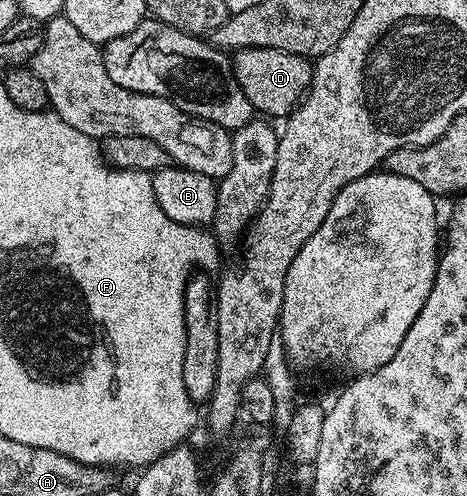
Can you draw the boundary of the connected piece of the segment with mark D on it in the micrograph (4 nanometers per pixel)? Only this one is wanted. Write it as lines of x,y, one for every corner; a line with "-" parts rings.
240,48
231,56
231,69
241,90
245,90
245,98
249,98
256,113
267,118
286,118
299,107
311,89
312,67
312,61
306,56
272,48

